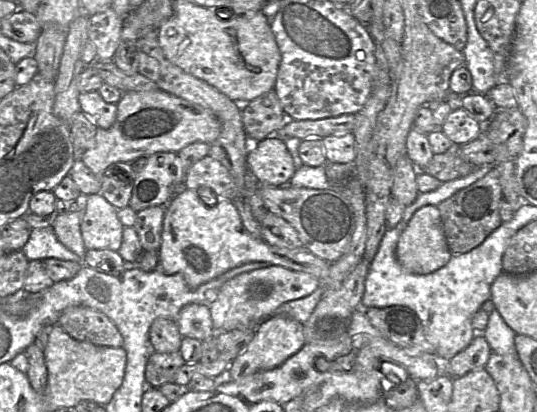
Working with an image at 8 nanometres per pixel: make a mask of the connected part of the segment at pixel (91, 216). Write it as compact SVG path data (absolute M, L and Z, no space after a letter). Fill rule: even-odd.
M101 193L84 196L81 234L86 250L119 250L124 226L118 210Z

